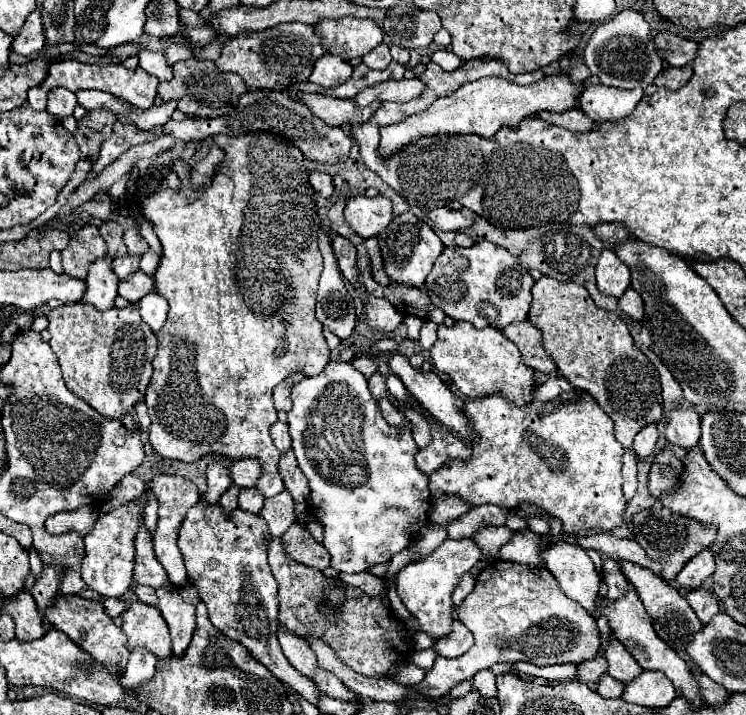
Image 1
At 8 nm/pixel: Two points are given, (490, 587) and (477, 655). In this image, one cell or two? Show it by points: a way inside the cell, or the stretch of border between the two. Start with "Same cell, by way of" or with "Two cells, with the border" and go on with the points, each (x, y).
Same cell, by way of (481, 621)

